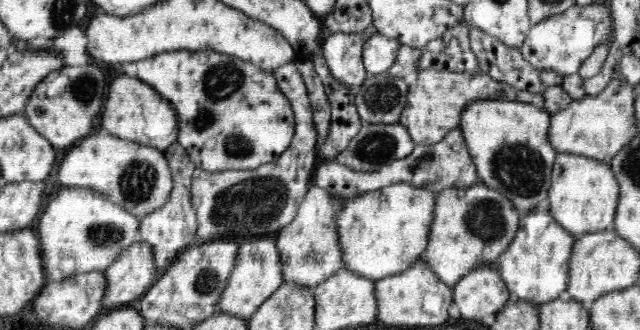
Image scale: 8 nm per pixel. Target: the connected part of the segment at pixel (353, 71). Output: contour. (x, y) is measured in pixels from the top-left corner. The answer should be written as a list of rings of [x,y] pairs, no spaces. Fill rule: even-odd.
[[[371,24],[363,32],[330,34],[322,44],[323,56],[335,79],[357,89],[368,76],[362,59],[365,41],[373,36],[376,29]]]

